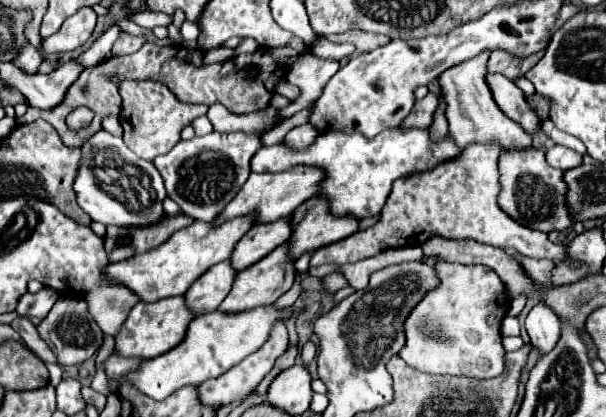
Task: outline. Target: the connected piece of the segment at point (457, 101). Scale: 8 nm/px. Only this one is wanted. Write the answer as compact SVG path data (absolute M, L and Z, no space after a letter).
M482 53L480 57L474 57L474 61L468 61L464 65L452 67L444 71L438 79L446 103L446 119L452 137L460 141L460 145L470 145L470 143L496 143L502 151L522 151L532 147L532 137L520 129L512 119L508 119L500 107L496 105L492 91L486 83L486 63L488 63L488 53Z

